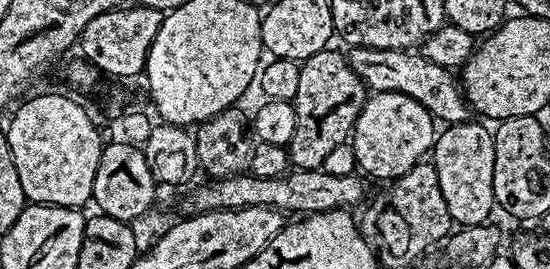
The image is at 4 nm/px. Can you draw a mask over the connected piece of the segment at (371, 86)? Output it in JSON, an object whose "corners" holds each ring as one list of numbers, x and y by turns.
{"corners":[[350,47,347,59,351,70,359,74,370,93,398,92,407,94,407,98,415,98,419,106,426,108,434,121,442,125,464,124,470,119,471,109,465,101,465,93,461,91,458,77,450,69,435,66,420,51,400,48,399,50,379,50,378,48]]}

